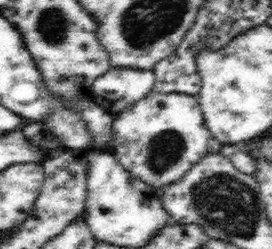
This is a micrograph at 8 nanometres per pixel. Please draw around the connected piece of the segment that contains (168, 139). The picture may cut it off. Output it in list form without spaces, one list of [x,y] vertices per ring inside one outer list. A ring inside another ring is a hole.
[[[151,91],[130,109],[114,116],[111,153],[119,164],[155,188],[179,181],[203,157],[218,154],[222,144],[207,129],[197,96]]]

